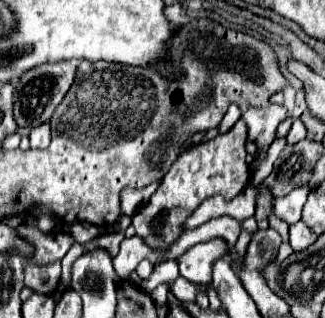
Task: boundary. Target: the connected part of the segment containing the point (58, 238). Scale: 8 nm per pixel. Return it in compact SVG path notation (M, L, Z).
M34 225L20 227L20 231L22 231L22 235L26 235L36 245L36 253L32 259L36 263L42 263L42 265L56 261L56 259L62 259L66 255L66 251L70 249L70 245L74 243L74 237L68 231L42 233Z

